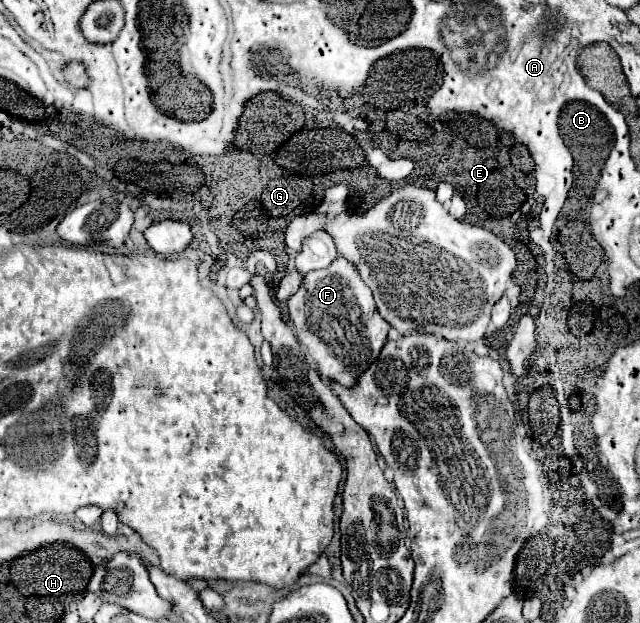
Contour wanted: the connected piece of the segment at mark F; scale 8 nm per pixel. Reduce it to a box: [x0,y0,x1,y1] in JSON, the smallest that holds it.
[286,259,390,387]

